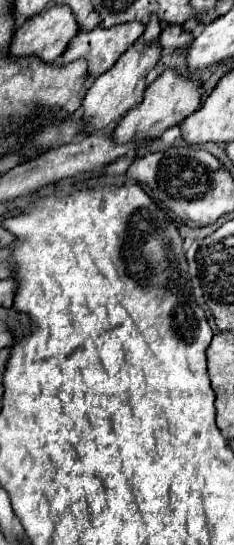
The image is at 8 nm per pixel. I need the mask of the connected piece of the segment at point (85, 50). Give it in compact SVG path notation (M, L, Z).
M126 23L120 27L102 29L96 27L88 33L78 33L68 49L60 55L58 63L68 65L78 59L86 59L88 63L88 83L94 81L104 71L112 69L122 53L130 49L138 41L138 37L144 33L142 23Z

